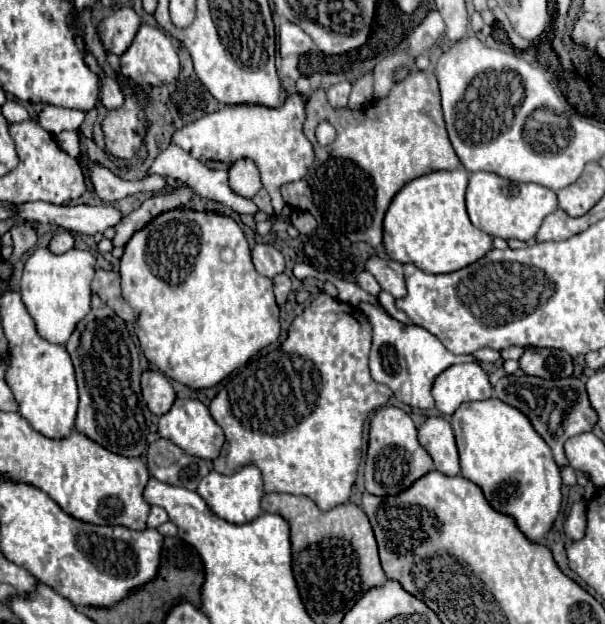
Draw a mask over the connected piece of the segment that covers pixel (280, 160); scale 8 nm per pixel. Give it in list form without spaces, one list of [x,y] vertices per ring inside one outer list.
[[[292,94],[280,108],[222,106],[216,112],[206,114],[200,120],[176,130],[172,134],[172,142],[212,170],[228,170],[240,158],[252,160],[260,170],[262,186],[272,198],[274,216],[290,224],[290,216],[282,214],[286,204],[280,198],[280,186],[304,178],[314,162],[312,144],[302,132],[304,102],[306,100],[300,94]]]

